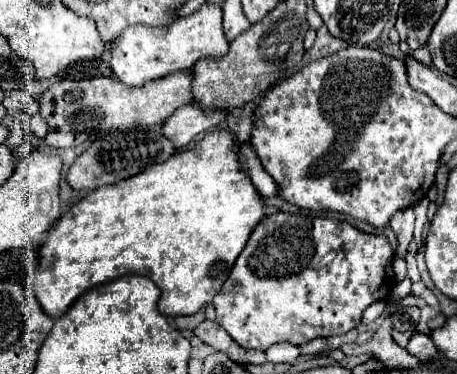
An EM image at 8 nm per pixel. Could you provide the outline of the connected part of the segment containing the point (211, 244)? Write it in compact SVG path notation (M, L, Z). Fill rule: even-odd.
M226 129L222 131L212 131L212 133L206 133L206 137L190 151L182 151L182 153L176 153L172 155L168 161L164 163L158 163L154 167L148 167L144 169L142 173L130 177L130 179L124 179L112 187L98 187L94 191L88 191L80 201L76 201L64 215L60 215L60 219L56 221L56 227L52 227L48 231L48 239L44 241L44 245L40 247L40 259L38 259L38 265L36 269L30 273L30 279L26 283L26 291L36 299L36 303L42 307L42 311L46 315L50 315L52 319L58 319L84 291L96 287L96 285L102 285L102 283L108 283L108 281L114 281L118 277L124 277L124 275L146 275L150 277L158 289L160 289L160 301L158 301L158 309L162 311L162 315L166 317L178 317L178 315L194 315L196 311L200 311L202 307L206 307L208 303L212 303L214 295L222 289L222 283L228 279L230 275L230 269L236 261L236 257L240 255L240 251L244 249L250 233L254 231L254 227L260 223L260 219L264 217L264 205L262 205L262 199L258 195L258 191L254 189L252 181L248 179L248 175L240 169L238 165L238 145L234 143L234 135Z

